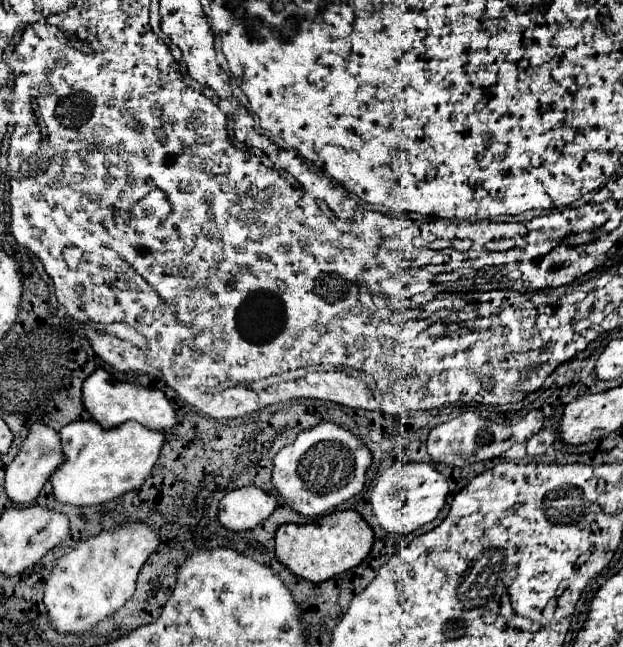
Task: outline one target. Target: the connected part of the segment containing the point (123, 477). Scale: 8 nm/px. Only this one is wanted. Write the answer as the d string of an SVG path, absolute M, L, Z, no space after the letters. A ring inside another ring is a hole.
M94 419L68 423L60 429L60 437L66 461L52 473L50 483L54 497L70 505L100 505L126 491L138 489L150 475L164 443L162 431L148 429L140 423L122 423L114 429L102 429Z

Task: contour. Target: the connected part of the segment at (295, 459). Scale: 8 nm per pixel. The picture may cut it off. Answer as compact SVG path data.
M324 421L302 431L294 443L274 457L272 483L278 495L296 513L304 517L318 517L362 491L370 463L372 453L356 435L336 423Z

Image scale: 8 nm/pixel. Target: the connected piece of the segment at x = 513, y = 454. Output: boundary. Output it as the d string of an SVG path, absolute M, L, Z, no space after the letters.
M518 443L518 445L514 445L514 447L508 449L502 457L508 459L508 461L522 461L522 459L526 457L526 443Z

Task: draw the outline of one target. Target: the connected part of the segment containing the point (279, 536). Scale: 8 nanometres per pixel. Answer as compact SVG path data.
M346 509L346 511L336 511L332 515L326 515L322 519L322 525L318 523L280 525L276 531L276 557L294 575L312 583L322 583L334 575L340 575L360 565L360 561L370 553L372 541L374 541L372 527L362 519L358 511Z

